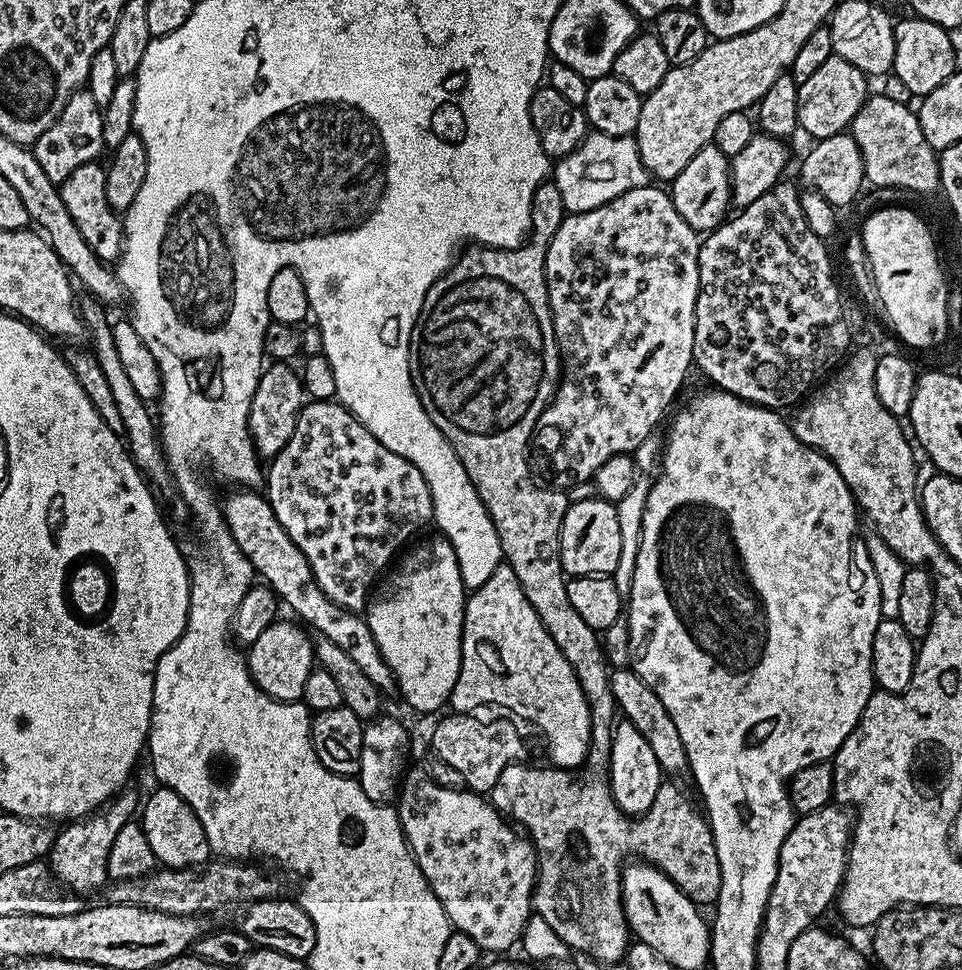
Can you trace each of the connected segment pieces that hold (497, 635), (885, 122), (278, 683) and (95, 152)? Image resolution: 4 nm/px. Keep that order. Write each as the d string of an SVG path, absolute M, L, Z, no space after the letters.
M506 563L487 573L484 585L467 597L464 606L464 637L460 643L460 673L454 682L450 708L453 713L475 713L483 704L497 704L500 710L520 708L519 719L533 720L544 735L546 748L576 748L576 716L590 716L590 706L582 686L570 670L570 662L562 658L562 650L554 646L554 638L546 634L546 626L534 614L534 606L526 602L518 574Z
M883 94L869 95L852 119L850 134L864 159L864 178L869 185L905 188L908 192L932 192L940 188L937 149L926 142L920 117L909 105L894 102L894 98Z
M280 618L276 623L259 629L255 633L256 641L253 642L252 649L247 649L246 659L254 682L267 696L296 702L303 697L304 683L306 678L310 678L317 660L316 652L312 649L313 637L299 623L288 620Z
M87 90L75 92L66 102L62 114L36 139L31 145L32 152L38 158L38 166L46 170L46 178L50 178L59 186L69 176L78 170L78 166L90 164L101 159L100 152L105 151L102 138L102 118L104 117L101 105L94 102L94 98Z

